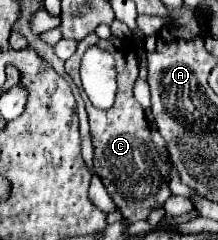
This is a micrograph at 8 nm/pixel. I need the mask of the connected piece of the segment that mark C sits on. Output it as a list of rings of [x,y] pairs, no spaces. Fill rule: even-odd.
[[[95,33],[85,37],[77,51],[73,53],[71,59],[65,61],[65,71],[71,75],[75,85],[79,87],[81,97],[85,99],[86,110],[89,113],[89,125],[91,125],[91,137],[93,137],[93,147],[95,147],[95,173],[101,177],[103,185],[107,187],[113,203],[121,209],[123,217],[127,223],[135,223],[141,219],[147,219],[149,211],[153,207],[163,207],[165,199],[171,195],[169,183],[167,183],[167,171],[169,167],[157,159],[157,149],[149,139],[149,123],[145,119],[143,107],[137,103],[133,97],[133,85],[137,81],[139,73],[139,57],[137,57],[137,45],[133,39],[99,39]],[[91,45],[99,45],[107,49],[117,63],[117,99],[115,105],[109,111],[101,111],[91,105],[91,101],[85,95],[79,79],[79,63],[81,57]]]

